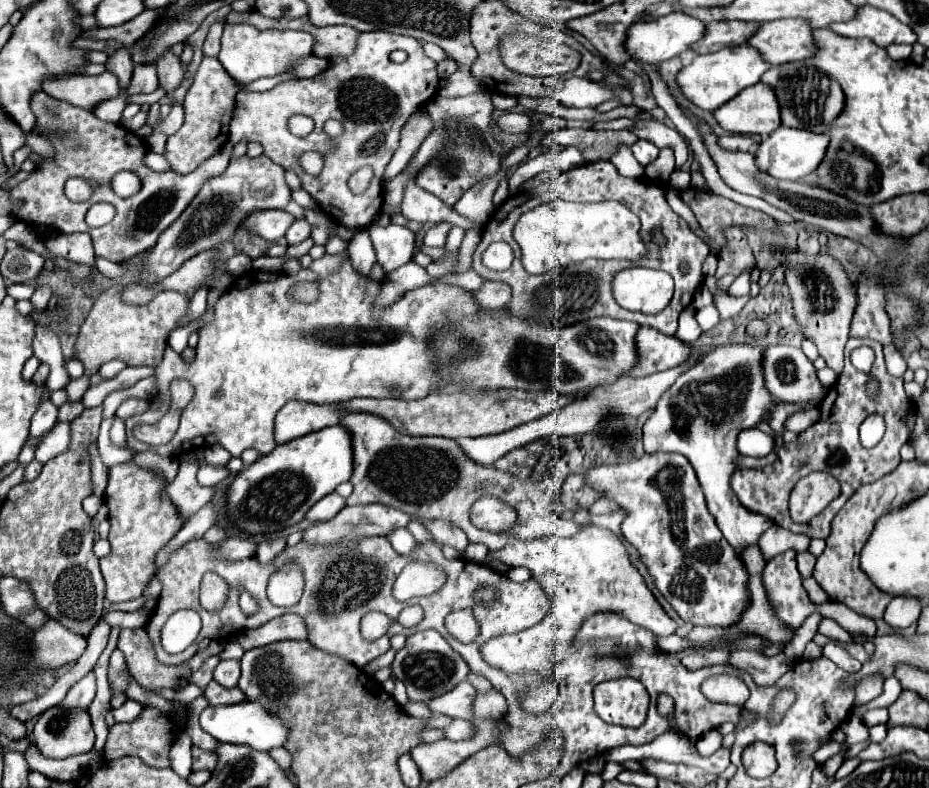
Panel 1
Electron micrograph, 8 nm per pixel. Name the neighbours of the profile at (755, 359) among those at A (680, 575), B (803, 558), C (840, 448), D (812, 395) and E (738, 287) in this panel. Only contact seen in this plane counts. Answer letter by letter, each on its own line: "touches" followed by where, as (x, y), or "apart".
A: touches (703, 494)
B: apart
C: touches (746, 506)
D: touches (764, 377)
E: apart

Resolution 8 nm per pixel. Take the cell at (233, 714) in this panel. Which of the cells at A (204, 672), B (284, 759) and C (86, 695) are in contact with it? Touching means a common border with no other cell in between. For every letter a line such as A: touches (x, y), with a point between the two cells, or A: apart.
A: apart
B: touches (275, 747)
C: apart

